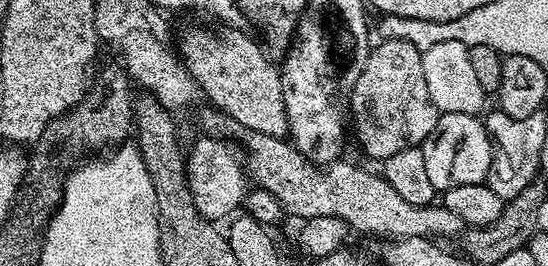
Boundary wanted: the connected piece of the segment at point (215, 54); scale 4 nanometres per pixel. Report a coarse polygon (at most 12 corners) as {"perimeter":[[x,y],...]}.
{"perimeter":[[239,30],[181,34],[202,97],[244,131],[282,138],[280,67]]}

